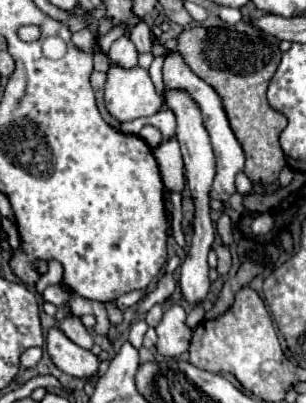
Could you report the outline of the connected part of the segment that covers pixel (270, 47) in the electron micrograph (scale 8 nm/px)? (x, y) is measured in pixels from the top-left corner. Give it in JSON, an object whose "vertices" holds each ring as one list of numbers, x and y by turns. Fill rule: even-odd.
{"vertices":[[197,26,177,36,177,50,197,76,219,92,231,128,245,150,245,174,249,180,253,184,273,184,285,166,279,134,287,126,287,118,267,102,267,86,281,58,277,42,263,34,245,34,235,28]]}

